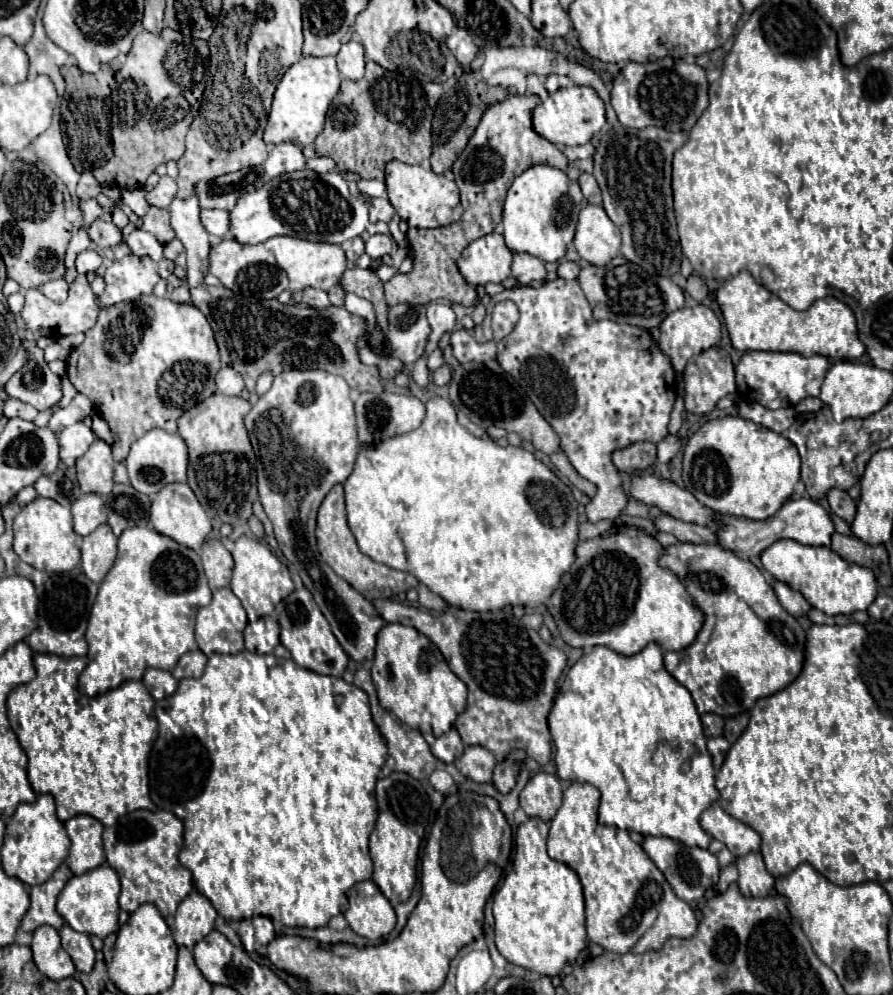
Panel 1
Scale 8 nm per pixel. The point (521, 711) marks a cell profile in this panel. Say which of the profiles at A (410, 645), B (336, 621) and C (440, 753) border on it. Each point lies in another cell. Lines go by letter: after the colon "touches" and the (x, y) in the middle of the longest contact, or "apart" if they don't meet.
A: touches (444, 659)
B: touches (378, 612)
C: touches (459, 736)

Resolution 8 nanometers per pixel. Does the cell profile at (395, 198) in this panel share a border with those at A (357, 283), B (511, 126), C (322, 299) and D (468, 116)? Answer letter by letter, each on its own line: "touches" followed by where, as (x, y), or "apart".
A: apart
B: touches (453, 221)
C: apart
D: touches (434, 171)

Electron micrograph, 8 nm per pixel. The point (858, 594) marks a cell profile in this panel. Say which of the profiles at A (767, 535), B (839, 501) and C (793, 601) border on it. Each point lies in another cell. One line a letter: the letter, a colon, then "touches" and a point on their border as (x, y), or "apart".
A: touches (796, 541)
B: apart
C: touches (795, 590)

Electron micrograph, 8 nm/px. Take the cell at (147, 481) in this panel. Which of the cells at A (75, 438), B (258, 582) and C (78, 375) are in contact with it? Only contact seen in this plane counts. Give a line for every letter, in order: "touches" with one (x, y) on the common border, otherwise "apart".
A: apart
B: apart
C: touches (145, 433)

